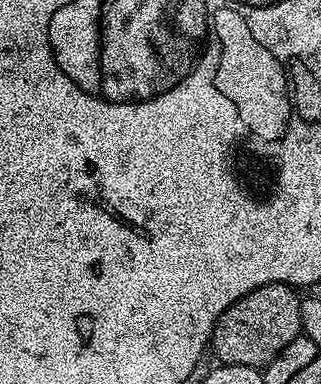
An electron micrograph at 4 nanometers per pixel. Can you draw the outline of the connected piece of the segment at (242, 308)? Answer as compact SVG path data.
M285 283L263 285L251 293L247 293L235 305L231 305L219 317L213 330L211 351L217 354L216 362L224 365L247 365L264 368L291 341L302 334L301 305L302 296L294 288Z

